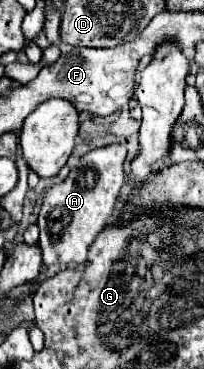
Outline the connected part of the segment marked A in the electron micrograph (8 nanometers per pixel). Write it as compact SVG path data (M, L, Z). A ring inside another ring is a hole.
M122 144L96 148L78 160L78 164L70 170L68 178L62 184L56 184L46 192L38 214L40 250L44 268L56 262L80 264L86 260L90 244L114 214L116 200L126 182L122 170L124 158L126 158L126 146Z

